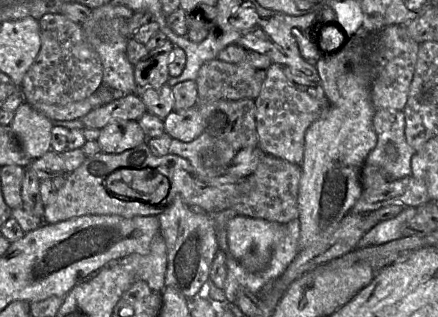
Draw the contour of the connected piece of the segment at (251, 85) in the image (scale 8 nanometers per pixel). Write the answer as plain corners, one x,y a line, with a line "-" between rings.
246,50
245,58
239,63
228,63
218,58
205,62
199,69
195,83
199,102
217,100
255,100
262,88
271,59
253,50

